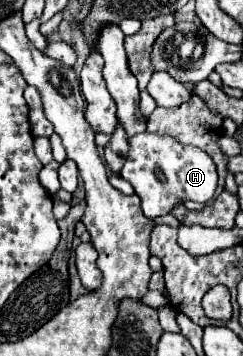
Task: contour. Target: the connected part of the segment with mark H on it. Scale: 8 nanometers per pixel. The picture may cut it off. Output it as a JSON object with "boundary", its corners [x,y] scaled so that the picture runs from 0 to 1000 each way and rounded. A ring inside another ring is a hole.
{"boundary":[[[609,368],[535,385],[527,407],[535,419],[519,435],[519,458],[494,475],[494,497],[551,525],[560,548],[584,565],[584,593],[601,610],[642,615],[658,604],[691,604],[724,576],[757,576],[778,562],[848,570],[856,559],[872,559],[897,492],[881,452],[831,419],[798,407],[749,407],[700,379],[650,379]],[[642,463],[658,463],[658,475],[675,480],[679,508],[650,508],[650,497],[634,492]]]}

